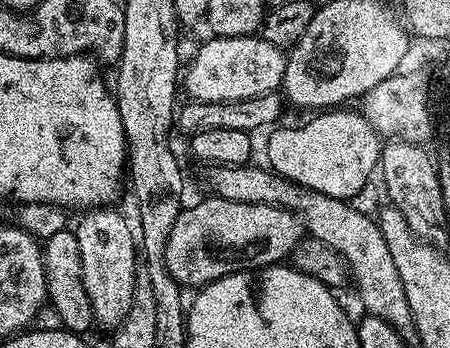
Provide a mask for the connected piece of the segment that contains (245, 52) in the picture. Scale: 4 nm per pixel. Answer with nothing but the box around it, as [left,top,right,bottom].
[182,34,288,104]

